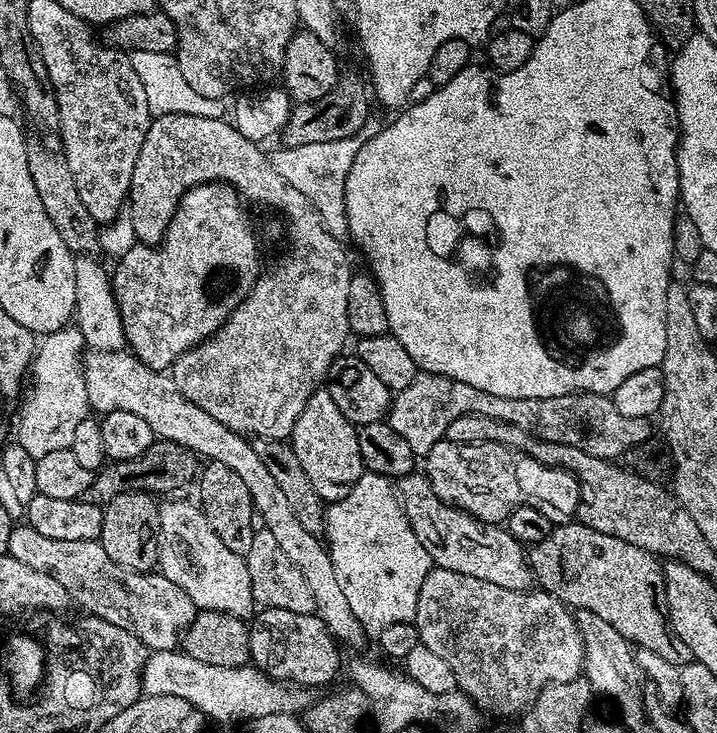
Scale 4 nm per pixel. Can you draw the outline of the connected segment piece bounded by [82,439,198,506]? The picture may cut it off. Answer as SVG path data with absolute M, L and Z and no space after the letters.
M157 439L146 450L146 454L138 454L138 458L129 460L113 460L105 463L104 467L99 469L93 475L90 486L86 486L82 497L91 504L106 505L118 494L127 492L151 492L161 494L160 492L172 492L175 488L180 488L183 484L188 484L197 479L198 476L198 457L196 453L191 452L186 446L178 442Z

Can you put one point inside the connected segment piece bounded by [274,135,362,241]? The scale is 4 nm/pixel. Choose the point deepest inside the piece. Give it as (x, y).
(320, 170)

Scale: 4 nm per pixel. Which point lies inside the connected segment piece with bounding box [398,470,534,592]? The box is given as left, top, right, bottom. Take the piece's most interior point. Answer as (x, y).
(453, 539)

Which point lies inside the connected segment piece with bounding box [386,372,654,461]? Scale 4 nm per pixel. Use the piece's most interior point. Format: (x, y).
(587, 420)

